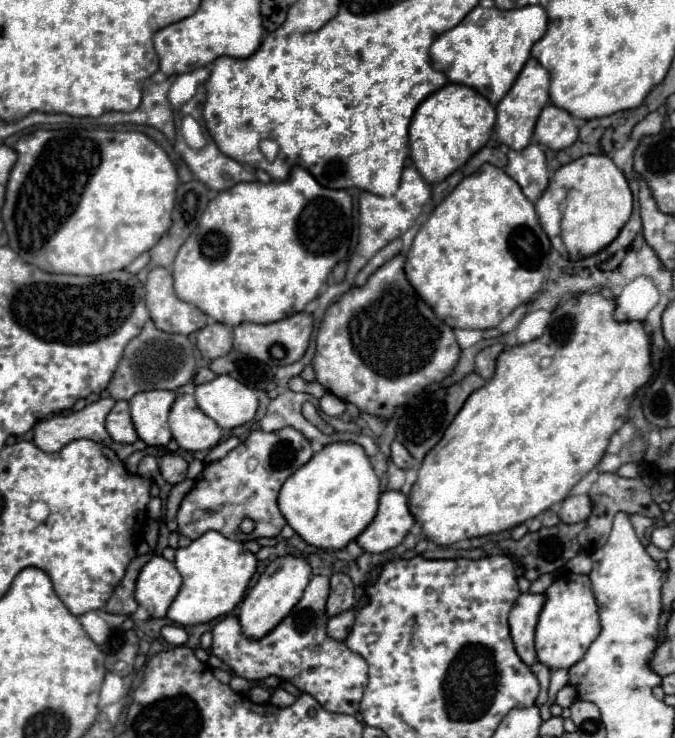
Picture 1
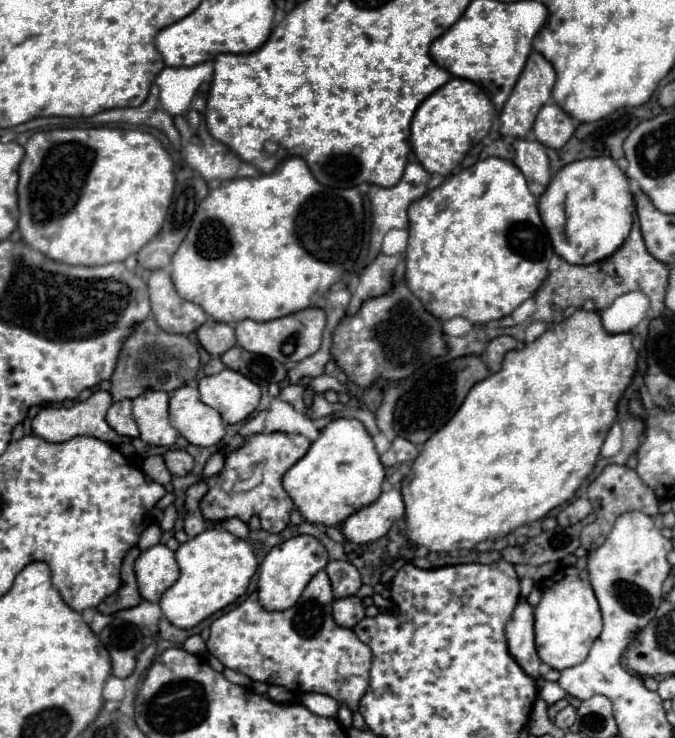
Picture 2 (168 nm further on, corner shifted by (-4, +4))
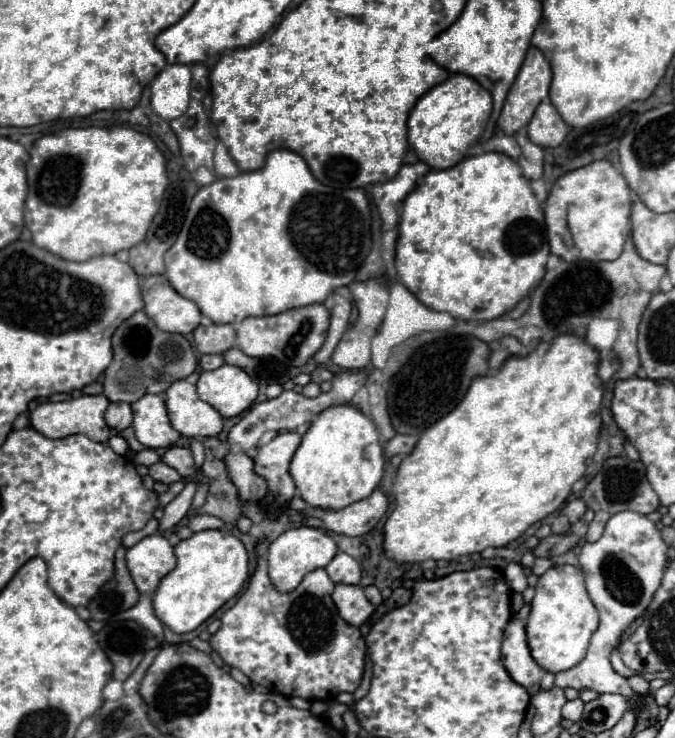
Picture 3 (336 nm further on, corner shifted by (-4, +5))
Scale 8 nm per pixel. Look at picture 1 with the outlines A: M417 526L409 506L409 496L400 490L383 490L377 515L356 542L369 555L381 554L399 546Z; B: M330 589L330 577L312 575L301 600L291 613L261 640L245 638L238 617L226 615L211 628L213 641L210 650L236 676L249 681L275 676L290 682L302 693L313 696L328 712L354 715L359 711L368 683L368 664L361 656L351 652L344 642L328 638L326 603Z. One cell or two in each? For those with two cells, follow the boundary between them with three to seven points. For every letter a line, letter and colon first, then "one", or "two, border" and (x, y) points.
A: one
B: one

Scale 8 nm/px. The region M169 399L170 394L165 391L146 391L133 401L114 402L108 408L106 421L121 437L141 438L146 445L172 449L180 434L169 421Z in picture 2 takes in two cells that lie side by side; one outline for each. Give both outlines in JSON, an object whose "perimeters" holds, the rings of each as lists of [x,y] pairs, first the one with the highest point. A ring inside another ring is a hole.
{"perimeters":[[[[146,391],[144,395],[133,399],[132,416],[138,426],[138,438],[146,445],[172,449],[180,436],[169,421],[169,399],[170,394],[165,391]]],[[[129,399],[112,403],[108,408],[106,421],[121,437],[139,437],[138,426],[132,416],[132,401]]]]}

